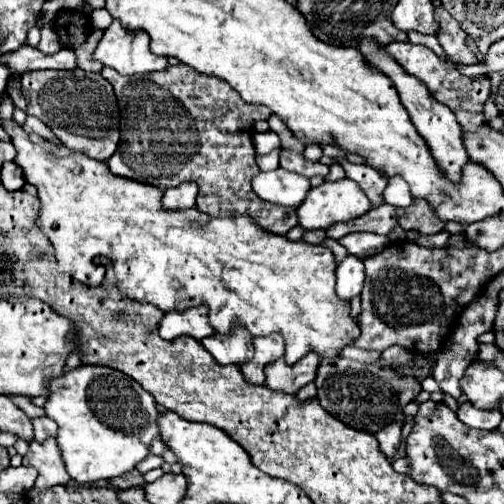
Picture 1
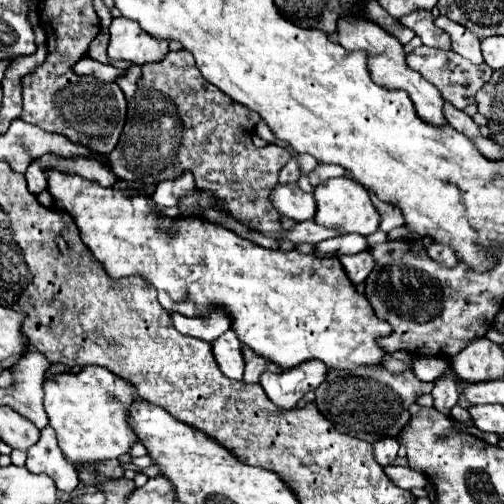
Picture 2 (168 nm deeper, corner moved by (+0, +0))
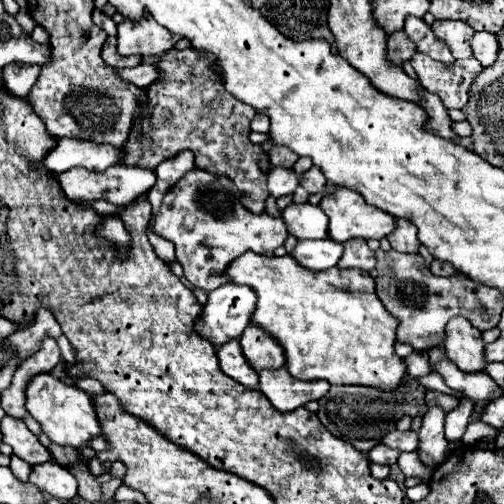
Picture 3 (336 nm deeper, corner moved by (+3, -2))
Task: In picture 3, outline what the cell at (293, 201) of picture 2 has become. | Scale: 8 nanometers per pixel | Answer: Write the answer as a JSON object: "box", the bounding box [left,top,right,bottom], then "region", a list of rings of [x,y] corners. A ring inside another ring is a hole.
{"box":[282,204,328,240],"region":[[[290,204],[282,210],[282,218],[292,236],[298,240],[306,238],[328,238],[328,220],[320,206],[314,204]]]}

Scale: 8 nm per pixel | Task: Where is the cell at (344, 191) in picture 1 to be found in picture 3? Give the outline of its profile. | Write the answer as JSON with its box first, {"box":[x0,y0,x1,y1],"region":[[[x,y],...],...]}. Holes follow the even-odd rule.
{"box":[320,186,394,242],"region":[[[336,186],[334,192],[326,194],[322,200],[320,200],[320,208],[324,210],[324,214],[328,216],[330,224],[328,224],[328,236],[336,242],[346,242],[350,238],[384,238],[388,232],[394,230],[394,216],[390,216],[388,212],[382,212],[380,208],[374,208],[374,206],[368,206],[366,200],[352,188],[340,188]]]}

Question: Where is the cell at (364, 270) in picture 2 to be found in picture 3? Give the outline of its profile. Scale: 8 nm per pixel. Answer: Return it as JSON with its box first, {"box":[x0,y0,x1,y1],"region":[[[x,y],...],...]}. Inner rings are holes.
{"box":[338,238,376,272],"region":[[[354,238],[344,242],[344,254],[338,262],[338,268],[358,268],[364,272],[370,272],[376,266],[374,252],[368,248],[366,240]]]}

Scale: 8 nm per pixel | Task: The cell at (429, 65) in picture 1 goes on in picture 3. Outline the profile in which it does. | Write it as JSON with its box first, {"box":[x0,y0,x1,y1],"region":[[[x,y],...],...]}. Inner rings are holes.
{"box":[410,52,482,108],"region":[[[416,52],[410,62],[418,74],[422,88],[440,96],[446,108],[462,108],[468,102],[472,80],[482,72],[482,64],[478,64],[474,58],[442,64],[426,54]]]}

